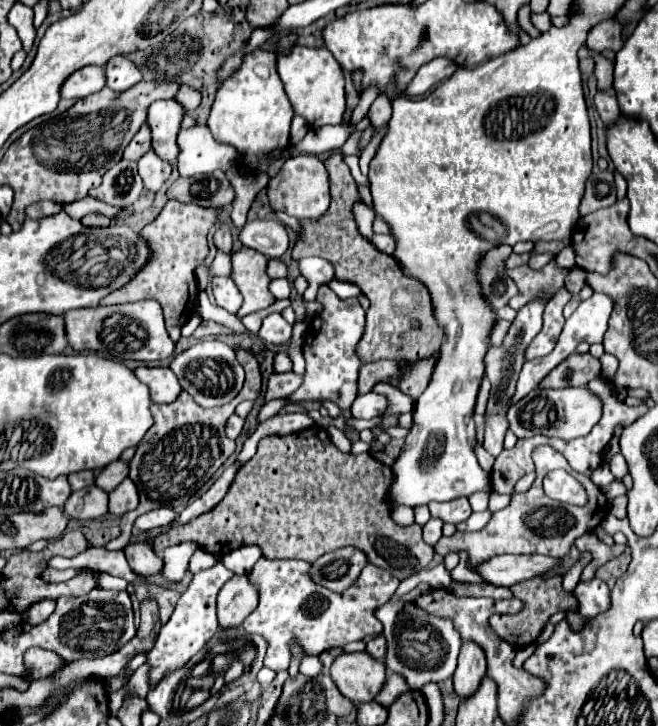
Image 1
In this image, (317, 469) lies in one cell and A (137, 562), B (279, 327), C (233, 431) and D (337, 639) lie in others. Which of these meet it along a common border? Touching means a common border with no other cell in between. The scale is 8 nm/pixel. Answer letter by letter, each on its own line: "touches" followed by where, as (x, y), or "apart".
A: touches (155, 551)
B: apart
C: apart
D: touches (287, 558)

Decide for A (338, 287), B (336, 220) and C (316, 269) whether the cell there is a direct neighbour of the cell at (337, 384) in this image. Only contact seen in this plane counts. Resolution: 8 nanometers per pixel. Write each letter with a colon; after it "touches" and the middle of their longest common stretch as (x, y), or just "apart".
A: touches (332, 290)
B: touches (360, 338)
C: touches (318, 288)

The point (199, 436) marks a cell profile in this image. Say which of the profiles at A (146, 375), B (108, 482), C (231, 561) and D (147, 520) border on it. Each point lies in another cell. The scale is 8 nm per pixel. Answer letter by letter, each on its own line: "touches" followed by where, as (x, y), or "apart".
A: touches (168, 402)
B: touches (128, 469)
C: apart
D: touches (152, 510)

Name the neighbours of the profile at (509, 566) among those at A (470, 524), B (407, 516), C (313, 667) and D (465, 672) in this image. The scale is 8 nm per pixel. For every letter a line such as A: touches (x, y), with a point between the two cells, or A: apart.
A: apart
B: apart
C: apart
D: apart

